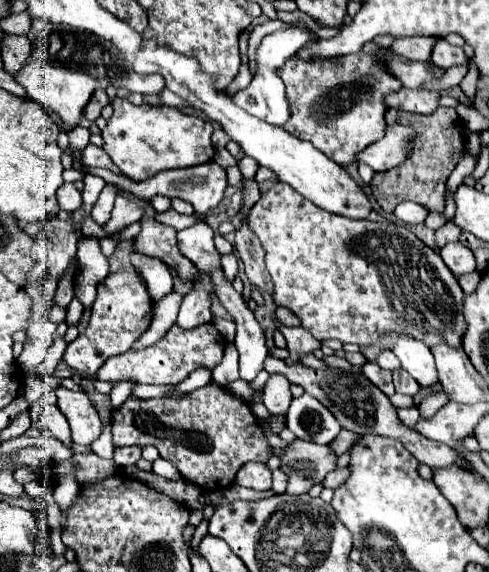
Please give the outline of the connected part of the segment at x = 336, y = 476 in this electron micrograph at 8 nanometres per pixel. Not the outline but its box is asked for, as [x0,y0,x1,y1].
[321,467,349,489]

